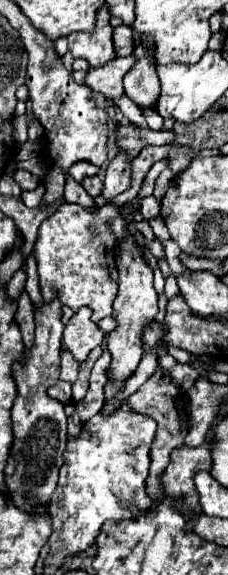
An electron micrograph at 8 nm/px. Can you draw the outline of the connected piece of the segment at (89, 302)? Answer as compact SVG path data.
M62 203L58 211L40 225L34 255L44 301L60 295L62 305L74 311L86 305L94 311L92 321L96 323L112 315L112 303L116 299L116 235L110 231L110 221L116 219L116 209L118 205L112 203L100 209Z

